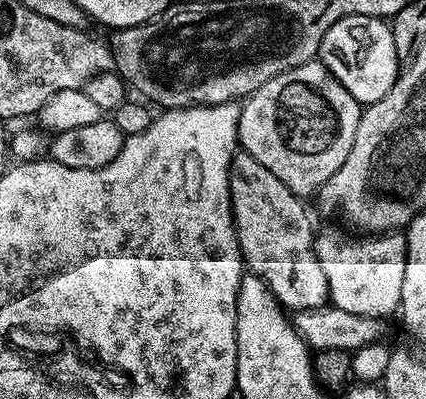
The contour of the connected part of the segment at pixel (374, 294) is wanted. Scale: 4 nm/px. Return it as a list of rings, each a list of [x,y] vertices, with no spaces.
[[[317,233],[314,238],[316,258],[322,264],[322,272],[326,272],[328,292],[331,305],[346,312],[357,313],[358,316],[383,319],[384,314],[397,313],[400,310],[402,296],[402,276],[404,275],[404,250],[396,247],[388,236],[364,236],[361,242],[352,242],[348,250],[340,250],[340,242],[332,234]]]

